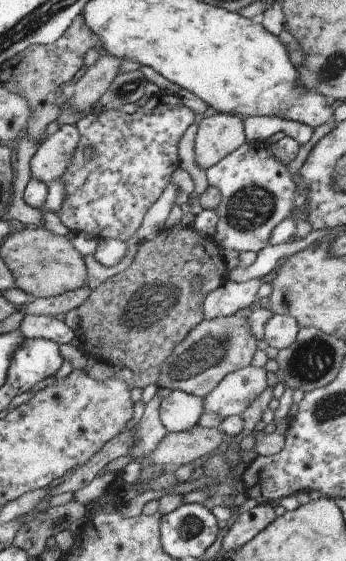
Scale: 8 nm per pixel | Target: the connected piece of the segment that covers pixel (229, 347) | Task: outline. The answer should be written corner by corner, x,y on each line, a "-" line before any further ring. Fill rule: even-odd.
256,298
254,304
237,310
230,316
223,316
213,319
200,321
182,339
178,348
174,350
170,358
162,364
165,368
161,378
156,382
158,388
166,386
172,390
182,389
193,395
205,397
212,392
220,381
232,371
240,371
243,367
250,365
252,356
258,350
258,339
254,336
249,325
249,316
258,309
259,300
-
184,346
191,346
186,352
182,353
-
187,365
185,371
182,366

